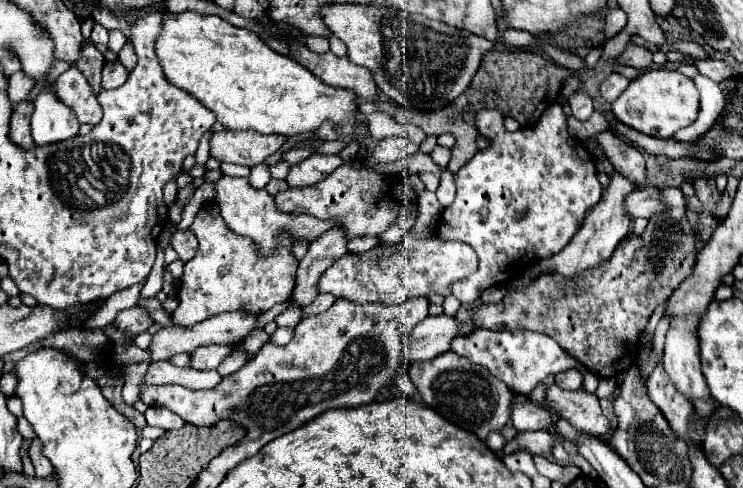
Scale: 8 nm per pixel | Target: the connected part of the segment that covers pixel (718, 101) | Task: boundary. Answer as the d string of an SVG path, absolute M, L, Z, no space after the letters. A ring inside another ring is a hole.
M697 76L697 78L693 78L693 82L701 94L701 110L693 124L689 124L687 128L681 128L673 136L677 142L697 140L703 132L707 132L707 128L711 128L715 118L719 118L719 114L725 108L725 94L719 88L719 84L715 84L713 80L709 80L705 76Z

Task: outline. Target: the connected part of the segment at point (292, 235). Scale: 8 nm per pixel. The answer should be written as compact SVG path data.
M223 176L221 180L215 182L215 188L217 188L217 204L219 204L219 210L221 210L221 216L223 216L225 224L235 234L251 238L253 244L257 246L257 254L261 258L267 258L269 254L273 254L279 248L279 244L283 242L281 234L287 234L285 238L289 238L291 242L297 242L297 240L313 242L315 238L319 238L323 232L327 232L333 226L331 222L323 222L323 220L317 220L313 216L279 212L275 208L273 196L269 196L267 190L251 188L249 182L247 182L247 178Z

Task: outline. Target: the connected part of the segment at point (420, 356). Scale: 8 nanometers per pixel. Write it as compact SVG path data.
M427 316L411 334L405 336L407 362L431 360L449 350L451 340L459 336L461 322L453 316Z

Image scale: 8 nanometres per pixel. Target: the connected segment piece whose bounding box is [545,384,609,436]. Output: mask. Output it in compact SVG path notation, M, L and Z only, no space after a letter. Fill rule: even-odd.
M555 384L547 386L547 404L565 420L569 420L575 428L581 428L585 432L591 432L595 436L603 436L609 430L607 418L601 414L599 398L595 394L589 394L587 390L563 390Z

